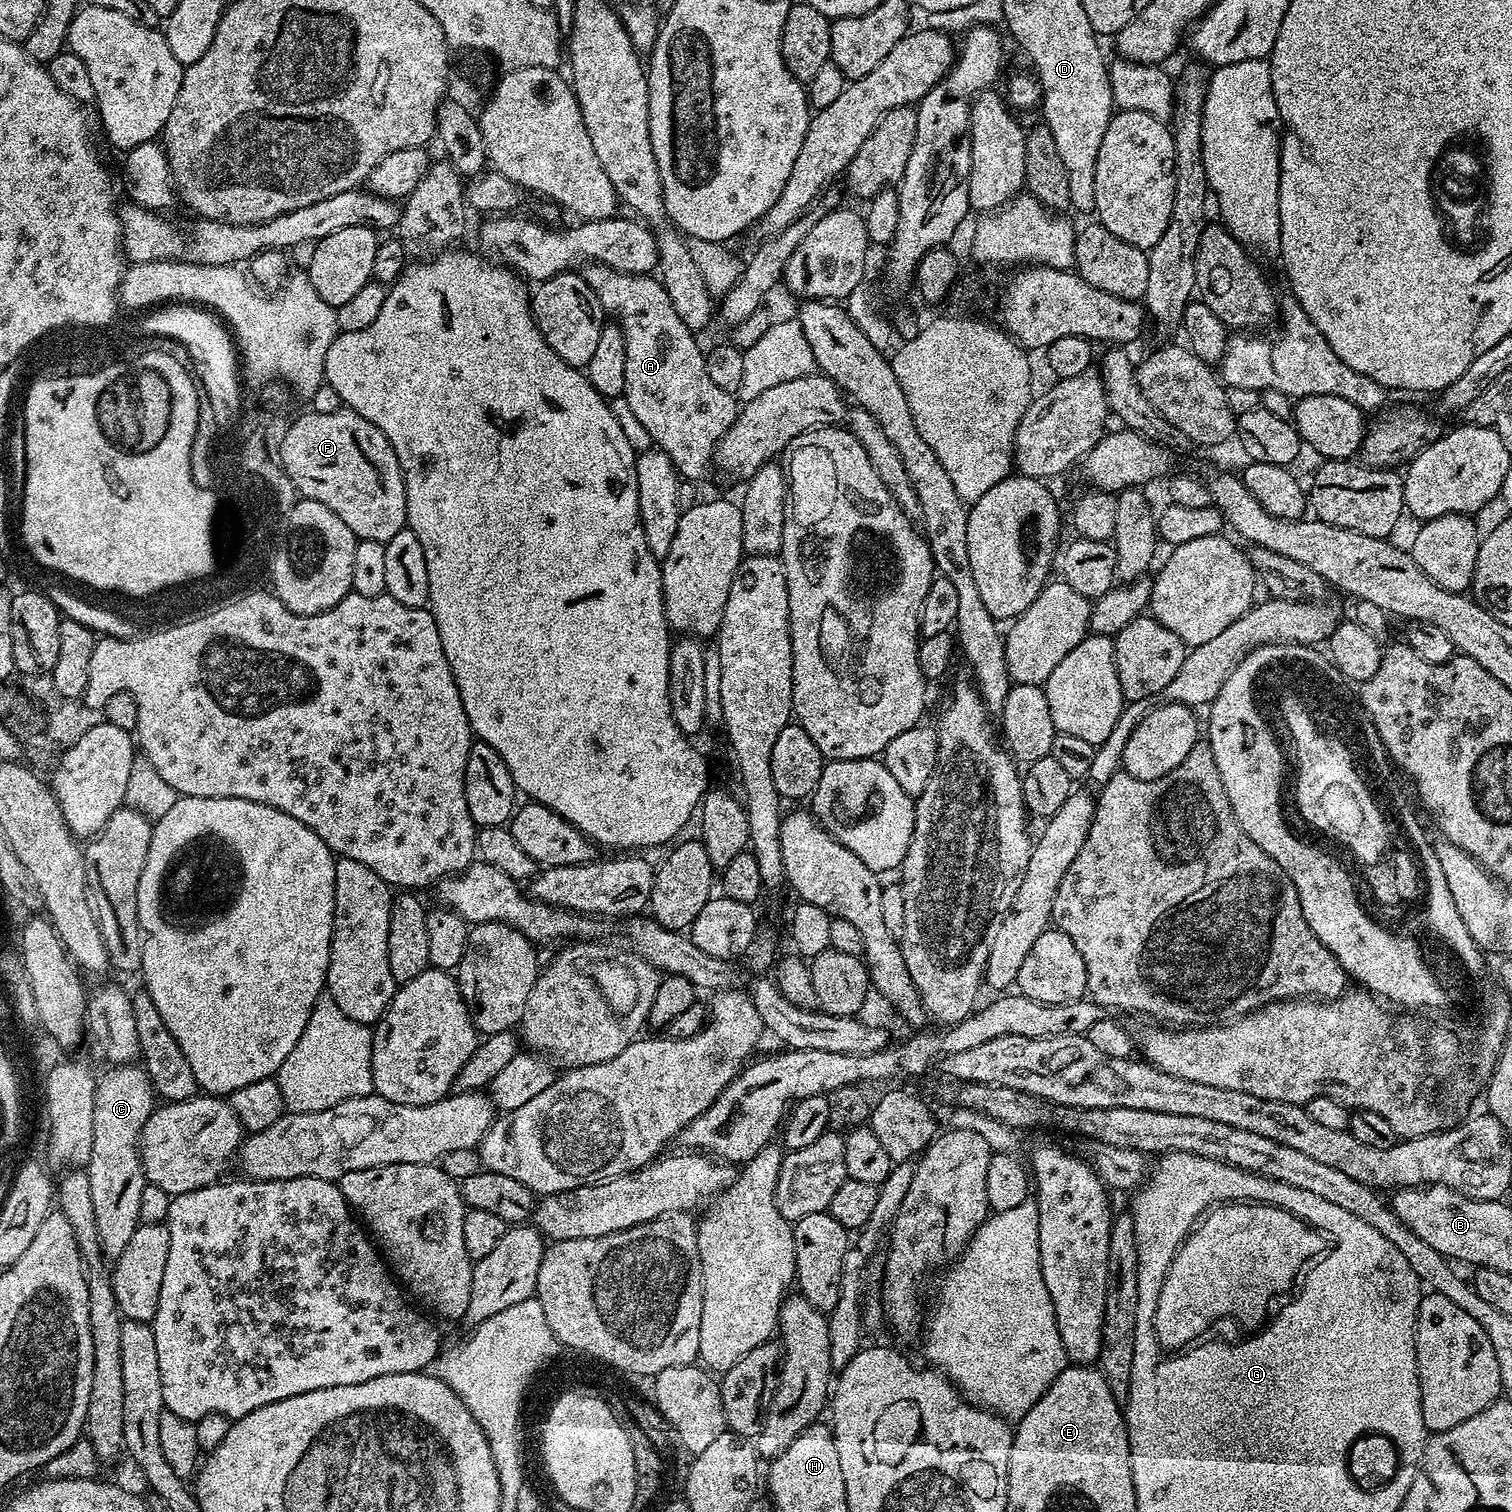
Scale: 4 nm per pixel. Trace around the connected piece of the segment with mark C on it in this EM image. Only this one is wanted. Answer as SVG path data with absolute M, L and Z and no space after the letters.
M135 1063L118 1064L96 1081L94 1090L94 1146L86 1171L91 1201L98 1222L100 1248L109 1261L116 1261L126 1250L134 1230L140 1227L138 1205L145 1186L144 1165L140 1163L140 1135L158 1100L143 1067Z

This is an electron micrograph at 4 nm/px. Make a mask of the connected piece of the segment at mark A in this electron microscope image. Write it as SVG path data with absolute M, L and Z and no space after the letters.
M589 263L582 275L590 290L594 290L605 313L614 318L624 332L625 386L622 399L628 403L630 410L634 410L634 418L642 422L653 445L672 459L681 477L685 481L702 479L708 472L708 464L710 468L713 463L717 442L734 422L738 411L737 397L714 386L710 374L706 374L705 349L696 345L697 337L686 326L686 322L678 318L674 302L670 302L670 294L666 294L663 284L655 275L635 276L605 264L594 263Z

